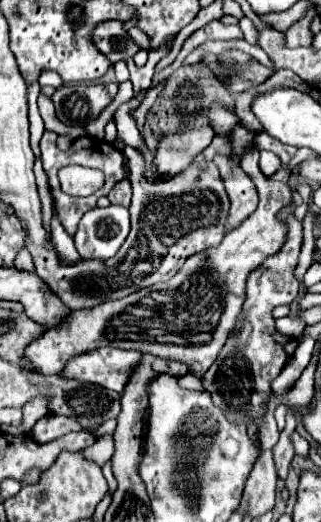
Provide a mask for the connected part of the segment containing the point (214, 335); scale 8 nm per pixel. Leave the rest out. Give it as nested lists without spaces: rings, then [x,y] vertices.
[[[257,149],[243,155],[241,169],[253,179],[259,193],[257,211],[247,217],[241,227],[225,233],[217,247],[189,257],[181,271],[169,281],[139,289],[117,301],[105,301],[91,311],[73,311],[69,321],[63,321],[57,329],[49,329],[41,339],[29,345],[27,359],[35,369],[45,375],[61,373],[77,353],[113,345],[119,349],[139,349],[159,357],[179,359],[201,377],[217,359],[229,329],[235,325],[237,313],[241,313],[245,281],[251,269],[261,267],[269,255],[277,253],[287,237],[287,225],[279,219],[279,211],[293,205],[293,193],[287,183],[273,181],[261,173]]]

